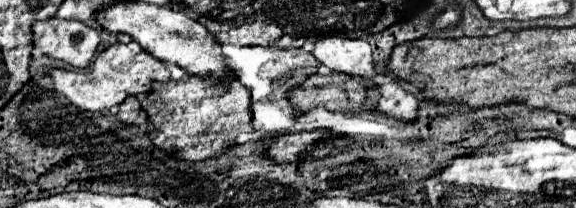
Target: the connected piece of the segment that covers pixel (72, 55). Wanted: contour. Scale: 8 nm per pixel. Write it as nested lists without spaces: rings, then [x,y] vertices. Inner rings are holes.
[[[54,17],[34,23],[32,43],[40,49],[42,55],[60,59],[78,69],[86,69],[96,53],[100,37],[96,29],[82,21],[66,21]]]

